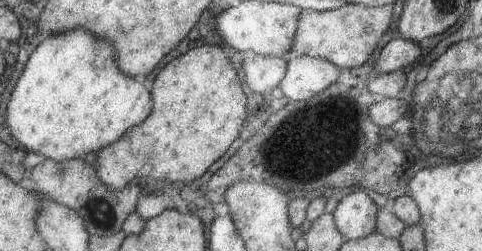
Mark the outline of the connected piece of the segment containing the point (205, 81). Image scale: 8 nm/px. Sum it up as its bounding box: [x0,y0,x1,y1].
[93,42,246,190]

